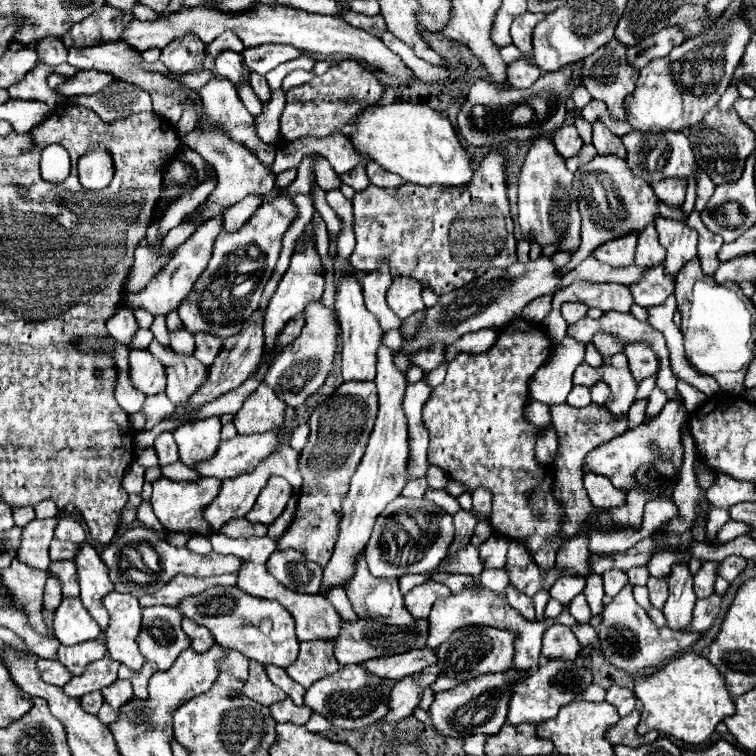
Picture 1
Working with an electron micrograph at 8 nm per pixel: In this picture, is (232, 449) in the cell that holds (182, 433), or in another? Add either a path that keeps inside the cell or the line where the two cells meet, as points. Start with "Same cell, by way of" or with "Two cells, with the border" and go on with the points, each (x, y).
Two cells, with the border (195, 470), (197, 464), (200, 464), (205, 460), (213, 459), (213, 456), (217, 455), (220, 443), (222, 441)

